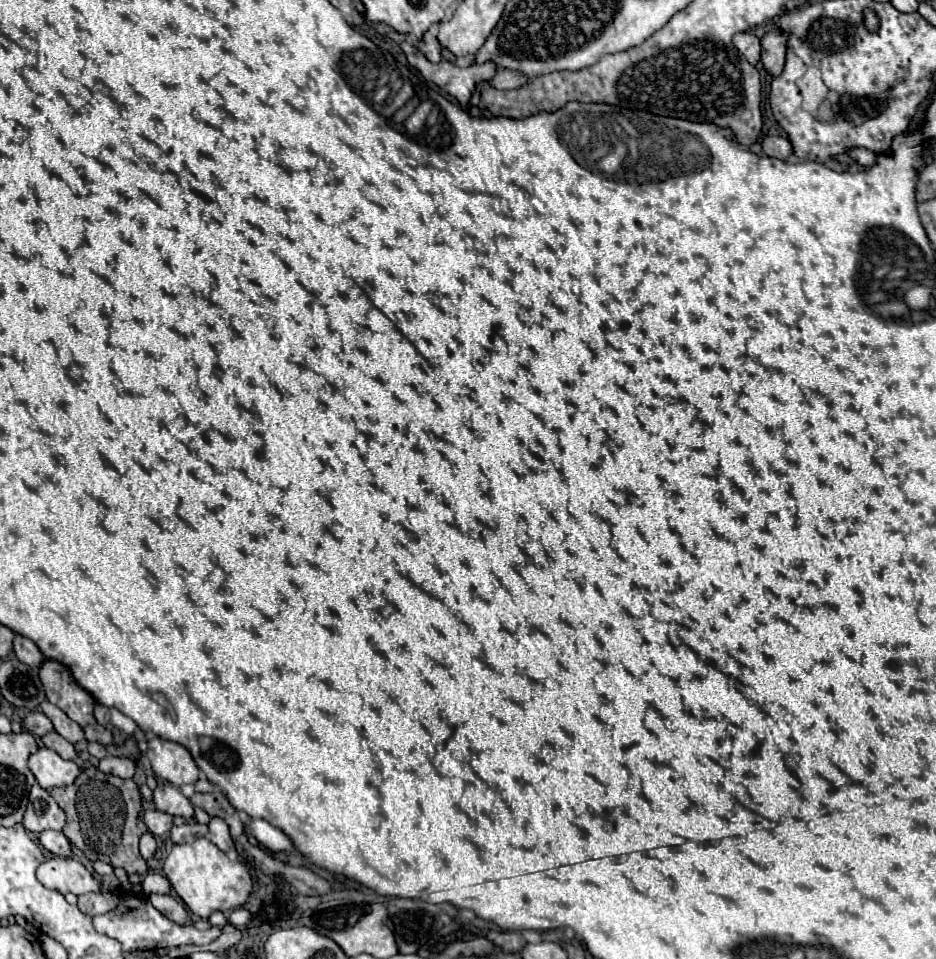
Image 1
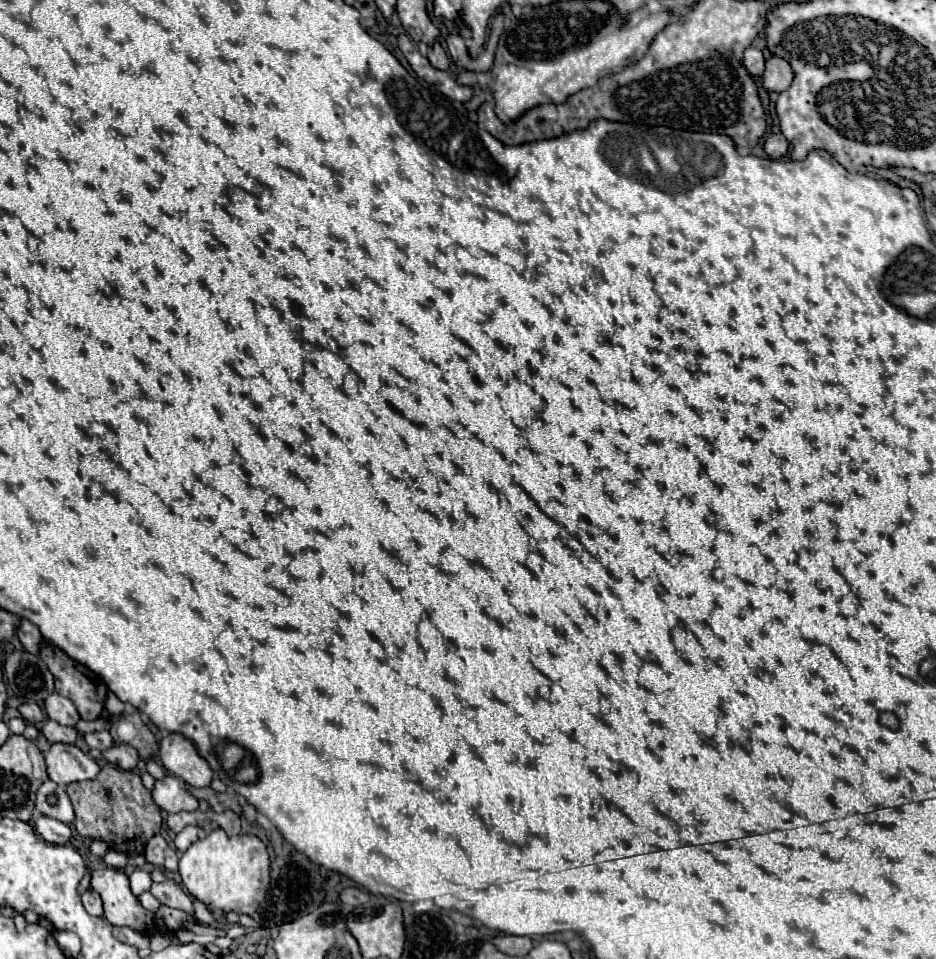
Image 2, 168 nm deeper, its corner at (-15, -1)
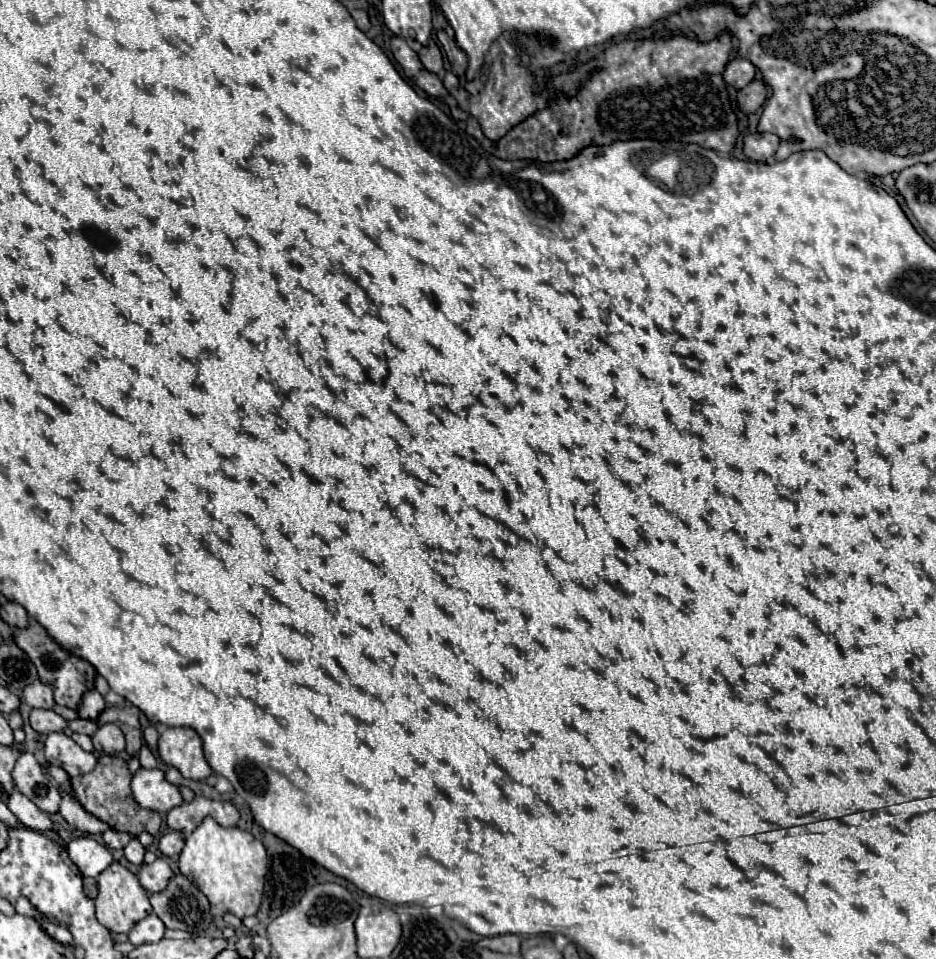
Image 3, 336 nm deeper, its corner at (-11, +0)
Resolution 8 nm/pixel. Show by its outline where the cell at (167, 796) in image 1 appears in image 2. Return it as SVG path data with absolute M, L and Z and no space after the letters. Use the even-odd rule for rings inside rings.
M167 775L159 781L155 781L155 787L153 787L151 795L153 795L153 801L167 813L195 811L199 807L197 799L173 775Z

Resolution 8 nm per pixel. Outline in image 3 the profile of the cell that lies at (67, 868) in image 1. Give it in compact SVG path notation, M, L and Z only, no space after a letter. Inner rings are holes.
M113 862L107 870L103 870L99 874L97 888L99 888L99 894L95 898L97 920L111 932L125 932L127 934L139 920L143 920L145 916L149 916L153 912L151 904L147 900L147 894L143 890L143 886L139 884L139 880L135 878L135 874L131 874L119 862Z

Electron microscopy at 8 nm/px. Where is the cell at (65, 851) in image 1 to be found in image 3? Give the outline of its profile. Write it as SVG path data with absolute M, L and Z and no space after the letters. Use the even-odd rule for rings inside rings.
M13 792L9 796L9 810L19 818L19 822L31 830L37 830L37 832L47 832L53 828L53 822L51 818L39 810L27 796L23 796L21 792Z

